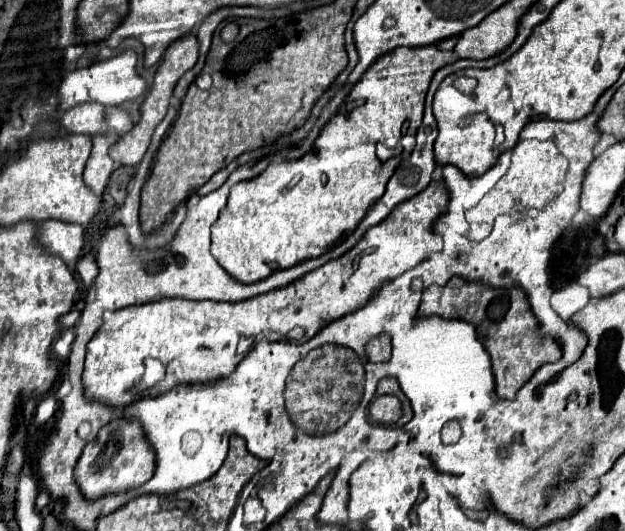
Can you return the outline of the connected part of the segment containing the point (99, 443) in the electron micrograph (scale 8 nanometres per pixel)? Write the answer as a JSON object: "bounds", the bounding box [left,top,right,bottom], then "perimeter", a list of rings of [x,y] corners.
{"bounds":[74,419,154,503],"perimeter":[[[116,419],[108,423],[106,429],[100,429],[98,437],[84,447],[74,467],[76,485],[84,495],[84,499],[90,503],[136,489],[144,485],[152,477],[152,473],[154,473],[154,457],[148,445],[144,445],[140,425],[122,419]]]}

